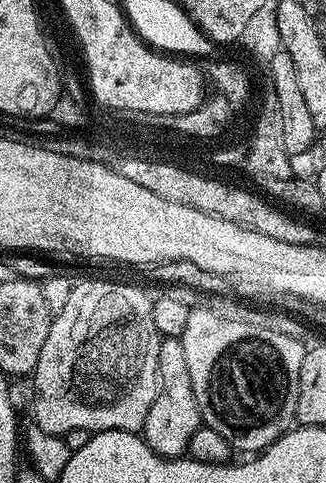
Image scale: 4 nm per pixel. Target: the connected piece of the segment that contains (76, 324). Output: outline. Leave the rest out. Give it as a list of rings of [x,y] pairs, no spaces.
[[[84,279],[73,282],[70,301],[66,301],[62,310],[55,312],[50,325],[50,333],[46,333],[46,345],[42,345],[42,353],[38,357],[38,365],[30,382],[36,386],[36,396],[32,399],[32,415],[35,426],[46,433],[63,437],[67,431],[86,429],[97,431],[135,431],[139,432],[146,421],[146,413],[150,413],[150,405],[154,405],[160,381],[158,373],[158,349],[162,336],[158,333],[158,325],[154,325],[153,296],[147,295],[140,287],[131,287],[128,283],[111,283],[108,279]]]

